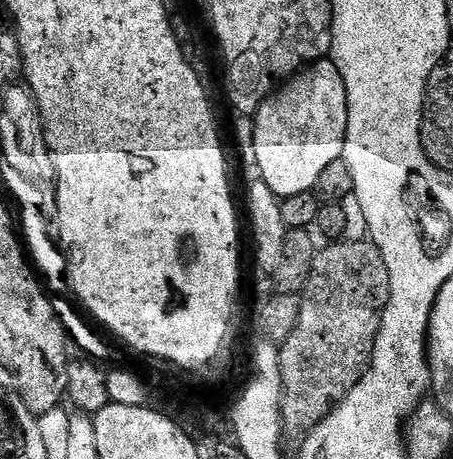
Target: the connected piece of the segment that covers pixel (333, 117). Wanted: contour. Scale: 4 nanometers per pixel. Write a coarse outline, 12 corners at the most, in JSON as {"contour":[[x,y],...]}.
{"contour":[[317,60],[254,113],[256,168],[280,198],[342,159],[348,94]]}

